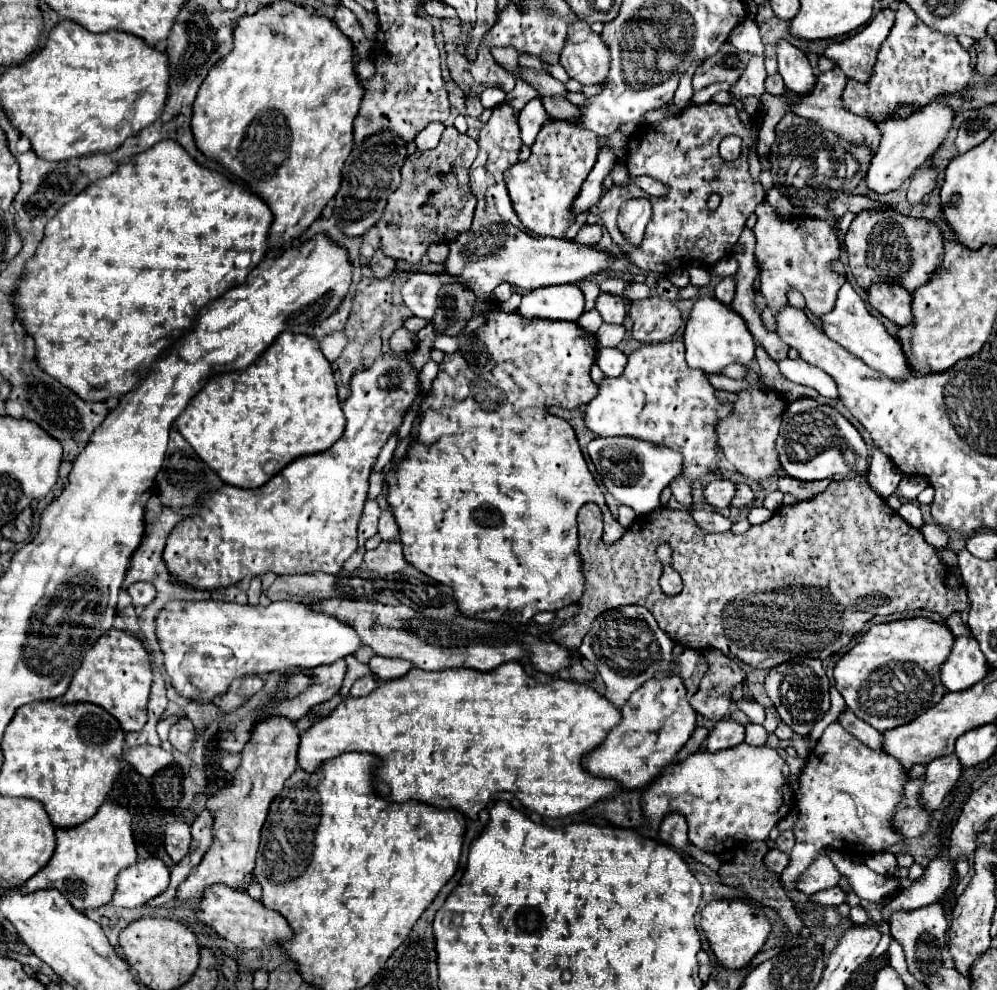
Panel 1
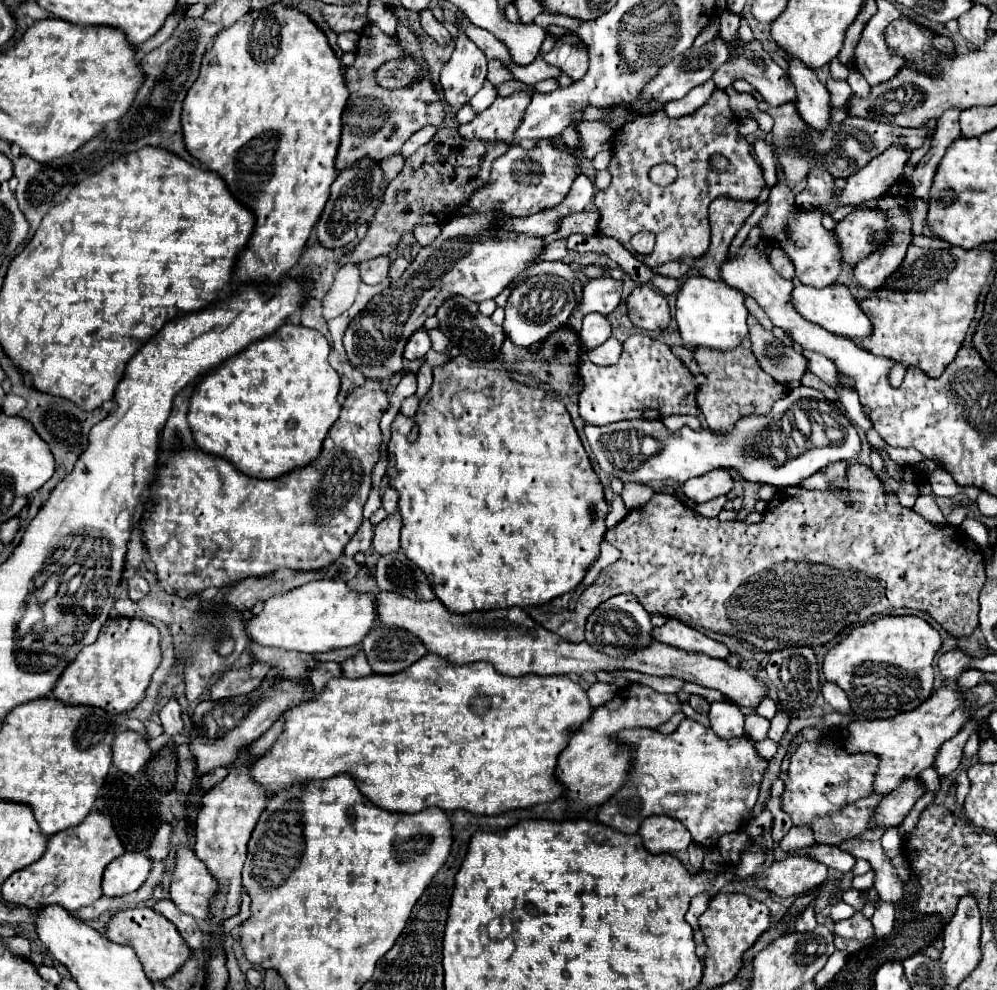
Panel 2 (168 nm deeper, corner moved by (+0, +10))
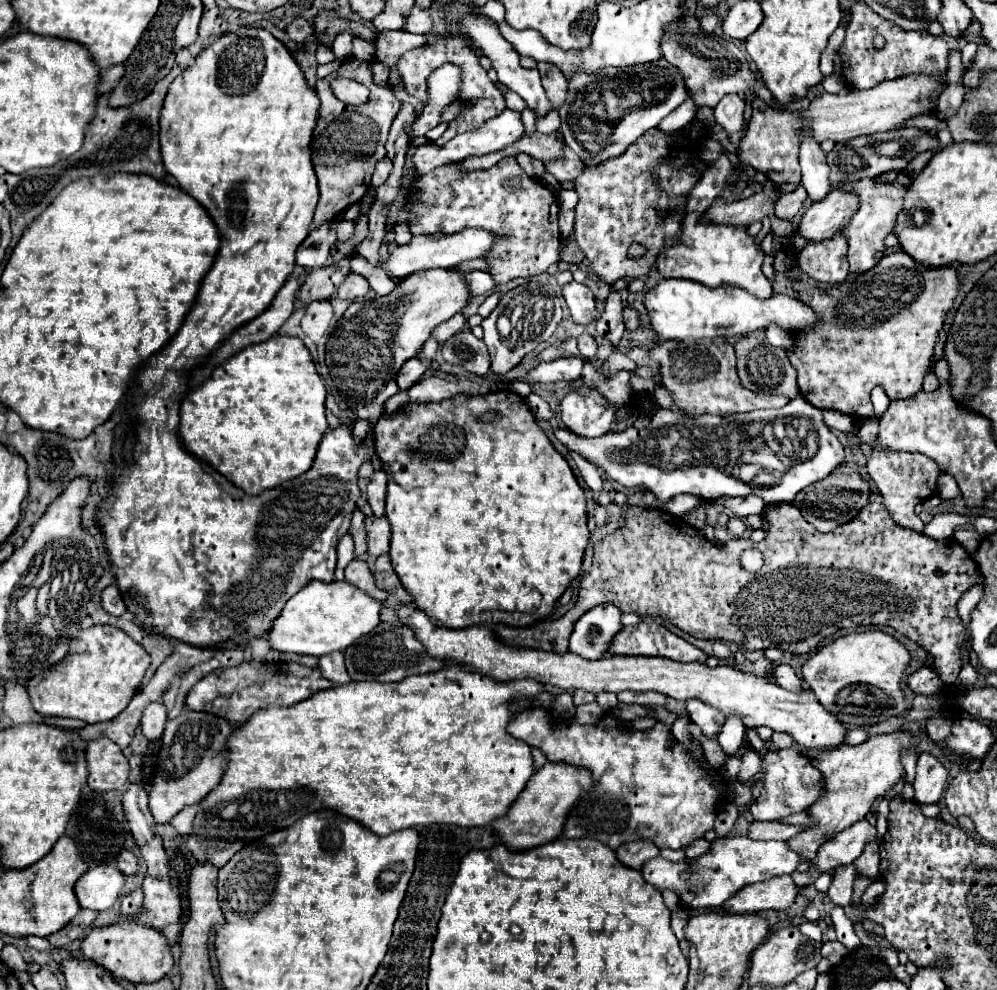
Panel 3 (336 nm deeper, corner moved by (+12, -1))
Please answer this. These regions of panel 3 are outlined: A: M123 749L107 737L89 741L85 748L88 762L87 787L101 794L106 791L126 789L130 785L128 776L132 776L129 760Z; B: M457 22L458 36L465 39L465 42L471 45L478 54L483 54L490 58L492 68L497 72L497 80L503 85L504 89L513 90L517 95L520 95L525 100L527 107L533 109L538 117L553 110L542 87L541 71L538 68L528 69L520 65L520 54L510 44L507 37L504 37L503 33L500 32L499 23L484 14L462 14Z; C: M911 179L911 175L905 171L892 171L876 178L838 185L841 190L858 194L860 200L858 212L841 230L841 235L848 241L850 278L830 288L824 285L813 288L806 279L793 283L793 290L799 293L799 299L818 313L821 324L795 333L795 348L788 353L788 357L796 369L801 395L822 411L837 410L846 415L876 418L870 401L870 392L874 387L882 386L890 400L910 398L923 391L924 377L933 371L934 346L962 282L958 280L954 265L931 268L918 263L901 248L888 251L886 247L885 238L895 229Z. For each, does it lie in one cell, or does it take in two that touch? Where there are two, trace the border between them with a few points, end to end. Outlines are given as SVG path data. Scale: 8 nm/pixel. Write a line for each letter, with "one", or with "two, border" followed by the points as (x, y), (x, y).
A: one
B: one
C: two, border (888, 252), (870, 269), (850, 276)

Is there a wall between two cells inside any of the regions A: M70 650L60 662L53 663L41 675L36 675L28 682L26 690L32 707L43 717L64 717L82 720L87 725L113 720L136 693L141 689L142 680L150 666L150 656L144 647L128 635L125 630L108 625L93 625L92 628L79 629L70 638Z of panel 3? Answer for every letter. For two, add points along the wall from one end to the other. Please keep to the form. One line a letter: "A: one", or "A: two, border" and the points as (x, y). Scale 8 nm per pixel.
A: one

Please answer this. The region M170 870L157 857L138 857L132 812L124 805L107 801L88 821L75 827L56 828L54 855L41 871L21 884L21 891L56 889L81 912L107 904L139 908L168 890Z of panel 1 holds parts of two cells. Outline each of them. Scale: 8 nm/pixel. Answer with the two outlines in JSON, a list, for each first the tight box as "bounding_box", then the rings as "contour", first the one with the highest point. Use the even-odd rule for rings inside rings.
[{"bounding_box":[21,801,139,912],"contour":[[[111,801],[104,802],[100,810],[92,818],[75,827],[56,828],[56,850],[47,865],[38,871],[36,875],[21,884],[21,891],[33,893],[40,889],[56,889],[63,893],[68,902],[77,909],[85,912],[87,910],[110,904],[112,896],[116,893],[116,879],[120,871],[132,867],[139,860],[136,849],[135,836],[133,833],[133,816],[124,805]]]},{"bounding_box":[111,857,170,908],"contour":[[[157,857],[139,858],[135,865],[120,871],[111,905],[122,908],[143,907],[147,901],[168,890],[170,870]]]}]

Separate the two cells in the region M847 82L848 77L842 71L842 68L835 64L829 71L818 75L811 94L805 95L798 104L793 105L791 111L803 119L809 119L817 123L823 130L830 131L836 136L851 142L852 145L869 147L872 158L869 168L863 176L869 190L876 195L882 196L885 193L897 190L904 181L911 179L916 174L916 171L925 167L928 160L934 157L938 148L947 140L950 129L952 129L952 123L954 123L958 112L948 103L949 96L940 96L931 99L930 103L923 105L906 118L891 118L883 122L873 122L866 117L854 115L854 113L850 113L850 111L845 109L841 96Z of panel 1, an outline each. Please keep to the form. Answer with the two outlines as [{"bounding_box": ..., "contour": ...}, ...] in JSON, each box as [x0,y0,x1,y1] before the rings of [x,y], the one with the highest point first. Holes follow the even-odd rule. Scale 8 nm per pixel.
[{"bounding_box":[791,64,883,156],"contour":[[[835,64],[829,71],[818,75],[811,94],[805,95],[798,104],[793,105],[791,111],[803,119],[809,119],[817,123],[823,130],[830,131],[836,136],[851,142],[852,145],[869,147],[871,156],[874,156],[877,153],[877,148],[880,146],[883,135],[881,135],[881,131],[876,125],[876,122],[866,117],[854,115],[854,113],[850,113],[850,111],[845,109],[841,96],[847,82],[848,77],[842,71],[842,68],[838,64]]]},{"bounding_box":[863,96,958,196],"contour":[[[949,96],[935,97],[935,99],[930,100],[930,103],[923,105],[906,118],[891,118],[887,121],[876,122],[883,138],[881,139],[880,146],[877,148],[876,155],[871,158],[866,174],[863,175],[865,183],[871,192],[882,196],[885,193],[887,194],[897,190],[904,181],[911,179],[912,176],[916,174],[916,171],[925,167],[928,160],[934,157],[938,148],[945,140],[947,140],[950,129],[952,129],[952,123],[954,123],[955,117],[958,113],[952,108],[952,105],[948,103],[948,98]]]}]

